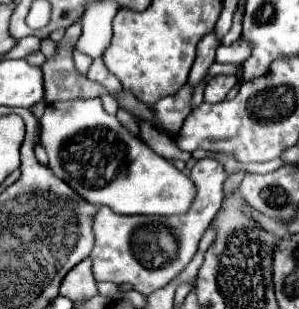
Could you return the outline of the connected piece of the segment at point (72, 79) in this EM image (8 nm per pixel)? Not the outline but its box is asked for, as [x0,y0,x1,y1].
[45,20,105,104]

